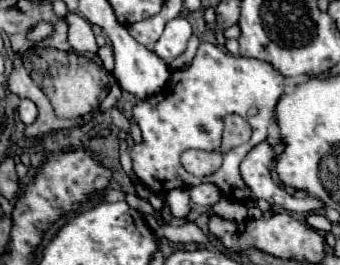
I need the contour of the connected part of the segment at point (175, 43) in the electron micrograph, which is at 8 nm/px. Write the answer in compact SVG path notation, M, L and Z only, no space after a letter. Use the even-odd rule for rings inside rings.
M183 16L173 18L171 22L167 22L163 36L155 44L157 56L165 62L175 60L177 56L181 56L185 52L185 44L187 44L189 36L191 36L191 24L187 22L187 18L183 18Z

